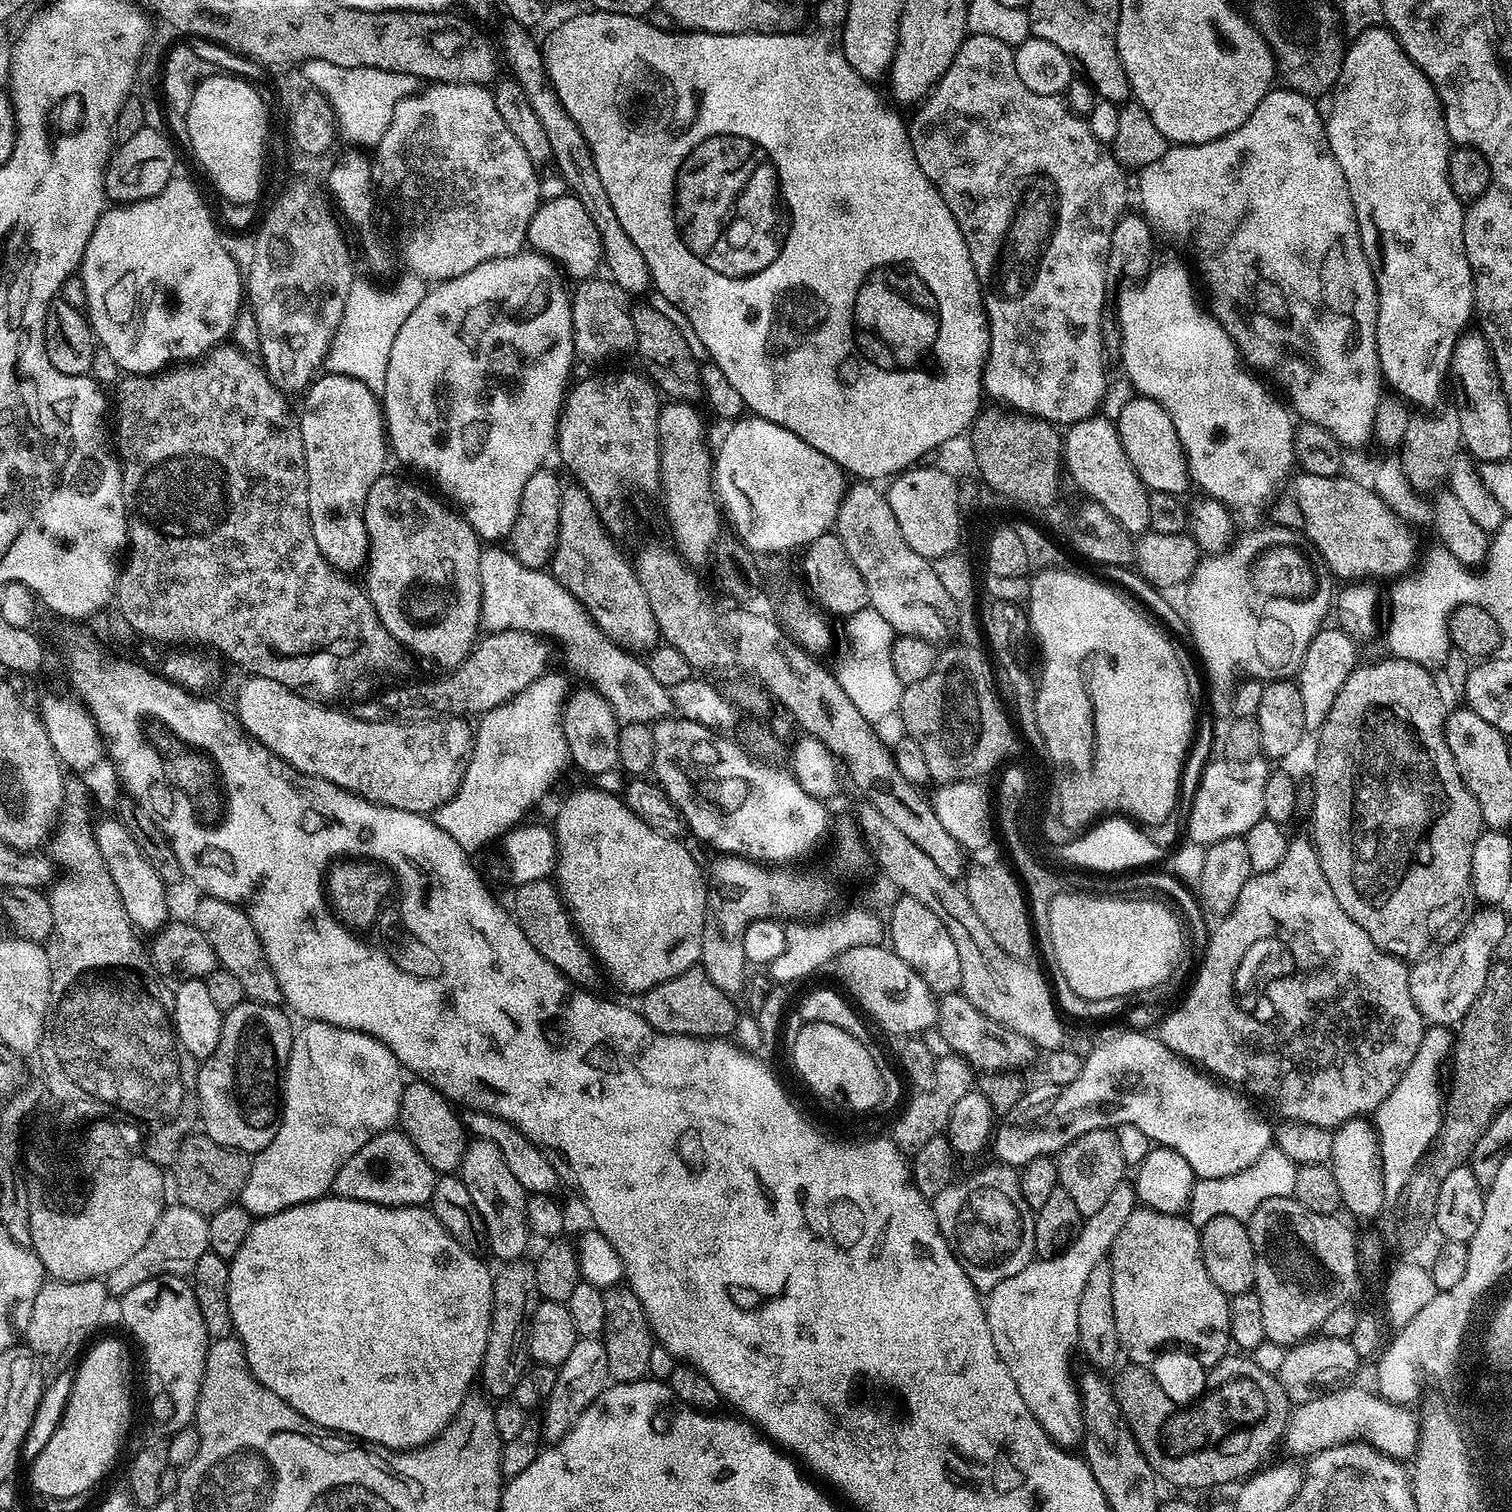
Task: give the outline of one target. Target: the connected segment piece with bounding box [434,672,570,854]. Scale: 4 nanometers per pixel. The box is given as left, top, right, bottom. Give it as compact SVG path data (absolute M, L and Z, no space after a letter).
M545 672L510 700L479 717L466 774L463 775L454 798L434 814L436 824L446 830L462 846L464 852L474 854L492 838L499 839L509 829L519 825L526 818L524 816L528 810L543 798L565 766L569 765L570 752L561 721L569 692L562 675Z

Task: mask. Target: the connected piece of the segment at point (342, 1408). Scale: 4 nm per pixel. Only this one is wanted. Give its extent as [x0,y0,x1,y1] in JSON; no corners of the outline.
[228,1194,492,1450]

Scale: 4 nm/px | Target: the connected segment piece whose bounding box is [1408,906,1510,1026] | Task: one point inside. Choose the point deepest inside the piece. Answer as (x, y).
(1444, 986)

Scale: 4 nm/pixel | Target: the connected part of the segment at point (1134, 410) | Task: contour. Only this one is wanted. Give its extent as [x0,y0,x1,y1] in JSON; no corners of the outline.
[1114,395,1190,496]

